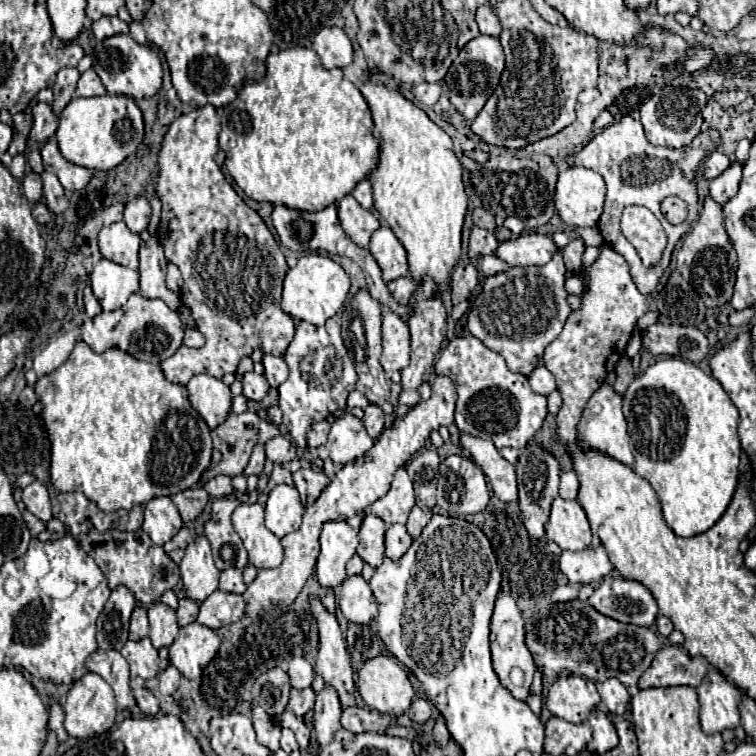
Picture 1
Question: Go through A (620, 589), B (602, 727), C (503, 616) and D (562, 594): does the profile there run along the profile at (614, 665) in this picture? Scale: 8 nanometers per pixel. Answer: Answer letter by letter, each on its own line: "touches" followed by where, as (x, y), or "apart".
A: touches (616, 618)
B: apart
C: touches (527, 645)
D: touches (562, 601)

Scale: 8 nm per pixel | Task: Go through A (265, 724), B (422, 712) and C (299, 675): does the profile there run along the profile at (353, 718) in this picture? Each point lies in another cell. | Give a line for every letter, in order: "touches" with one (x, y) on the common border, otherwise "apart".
A: apart
B: apart
C: apart

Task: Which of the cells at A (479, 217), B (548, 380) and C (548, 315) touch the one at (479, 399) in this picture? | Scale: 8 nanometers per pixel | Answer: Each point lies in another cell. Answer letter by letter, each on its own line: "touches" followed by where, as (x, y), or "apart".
A: apart
B: touches (533, 389)
C: touches (499, 354)

